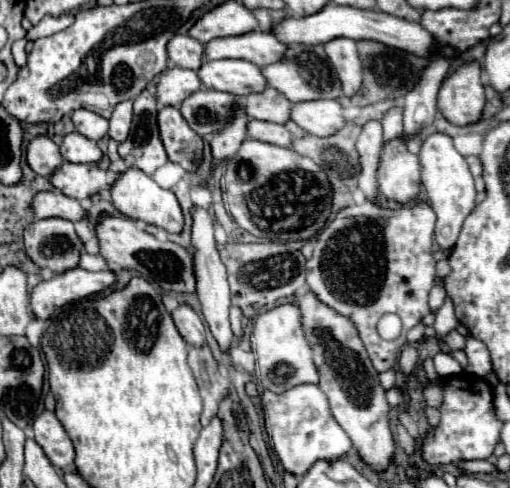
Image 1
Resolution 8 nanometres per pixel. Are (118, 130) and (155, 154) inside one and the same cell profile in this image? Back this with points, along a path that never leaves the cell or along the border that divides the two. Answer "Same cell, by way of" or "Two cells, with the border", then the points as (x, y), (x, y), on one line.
Two cells, with the border (120, 143), (124, 142), (128, 138), (132, 126), (134, 99)

